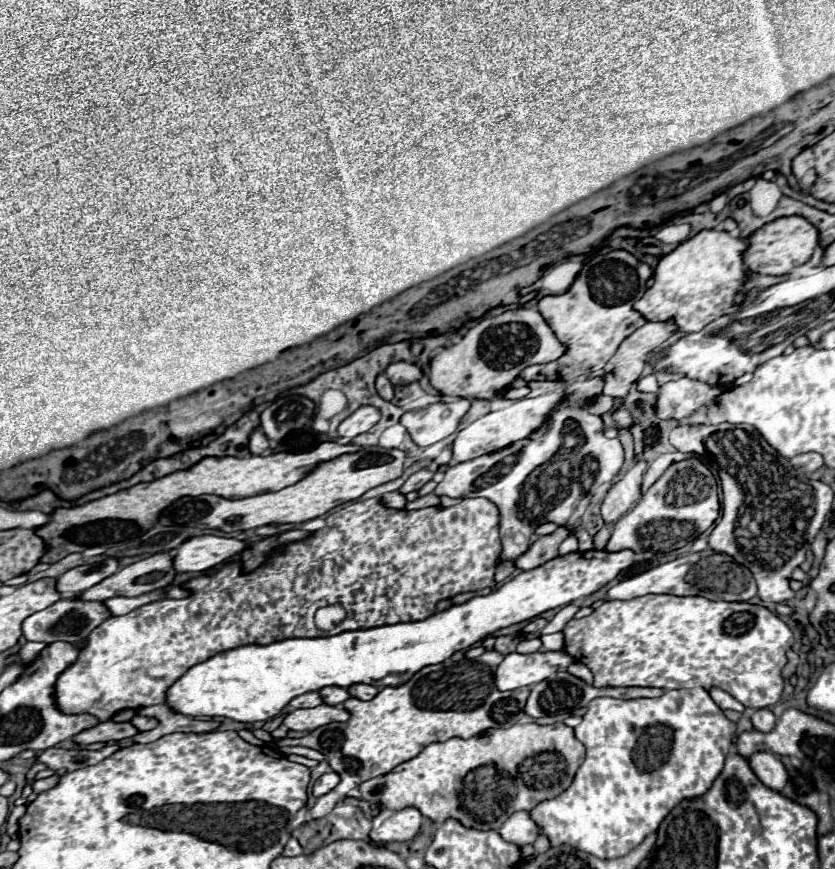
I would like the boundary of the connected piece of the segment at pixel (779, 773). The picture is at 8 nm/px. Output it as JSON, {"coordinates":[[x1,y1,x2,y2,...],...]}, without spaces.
{"coordinates":[[760,751,760,753,754,753,750,757,750,767,752,771,756,773,756,777,770,789,774,791,782,791,786,781,788,781,788,773,782,765,782,761,768,753,768,751]]}

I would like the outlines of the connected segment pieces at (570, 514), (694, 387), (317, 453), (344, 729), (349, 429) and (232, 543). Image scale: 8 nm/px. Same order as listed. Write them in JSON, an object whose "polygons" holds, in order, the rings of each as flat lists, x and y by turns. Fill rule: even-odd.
{"polygons":[[[600,377,576,381,566,387,566,397,554,407,550,419,544,427,532,433,524,441,516,441,496,453,488,453,444,471,442,481,434,489,438,497,446,495,452,499,464,497,486,497,500,511,500,541,502,553,500,561,514,561,528,549,528,539,540,523,556,523,568,527,568,537,560,545,560,555,578,551,576,529,586,507,592,501,592,491,608,481,612,481,624,465,624,449,618,439,606,439,600,417,588,413,588,401,602,393,604,381],[550,463,544,471,544,465],[562,469,570,471,570,481,564,487,556,487,562,481,548,479,562,477]],[[680,377,678,381,670,381,660,387,658,415,660,419,684,419,720,393,722,391,718,387,712,387,704,381]],[[324,441,312,451,302,453,272,453,268,457,262,455,250,455,246,459,238,457,204,457,200,463,196,463,188,471,178,471,168,477,156,479,152,483,138,483,126,491,118,491,114,495,102,497,98,501,90,501,80,507,70,509,56,509,52,513,52,521,44,527,40,527,36,533,44,539,48,551,42,557,42,563,56,563,64,559,70,553,84,551,92,545,112,545,118,541,132,539,148,529,152,529,158,523,160,513,180,497,200,497,206,493,220,495,226,499,242,499,258,493,268,491,280,491,288,485,294,485,296,481,304,479,316,465,324,461,332,461,344,453,356,453,360,451,358,445,340,445,336,441],[116,519,116,521,108,521]],[[486,645,486,651,478,659,448,659,444,663,424,667,408,683,400,687,384,687,372,701,350,697,342,705,350,713,346,723,330,723,298,739,298,745,324,753,332,771,342,779,328,795,316,799,314,807,310,809,312,817,320,819,328,815,350,789,372,777,390,773,396,765,410,761,434,741,446,741,452,737,470,739,486,733,488,729,528,723,530,717,524,713,524,705,530,689,502,693,494,685,494,669,502,659,502,653,498,653,492,645]],[[364,405,364,407,356,409,350,417,346,417,338,425,338,435,350,441,360,433,370,431,378,421,380,421,380,411,376,407,372,407,372,405]],[[202,535,184,541,174,553,174,567,180,573,202,573,216,565,228,563,232,557,242,555,250,547,248,541,234,537]]]}

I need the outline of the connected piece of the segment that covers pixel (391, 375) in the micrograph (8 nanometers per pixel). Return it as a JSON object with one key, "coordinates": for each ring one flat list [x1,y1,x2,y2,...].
{"coordinates":[[398,361,398,363,388,365,388,369,384,373,386,373,386,377,390,379,390,383,394,387,410,385,414,381,420,381,420,377,422,377,420,367,414,365,414,363,406,363,406,361]]}

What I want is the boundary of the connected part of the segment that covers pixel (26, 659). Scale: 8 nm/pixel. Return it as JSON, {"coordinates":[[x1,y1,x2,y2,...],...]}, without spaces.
{"coordinates":[[26,643,26,645,22,647,22,651,20,651,22,663,24,663,24,665,32,663,32,661,38,657,38,653,40,653,42,649,44,649,44,643]]}

